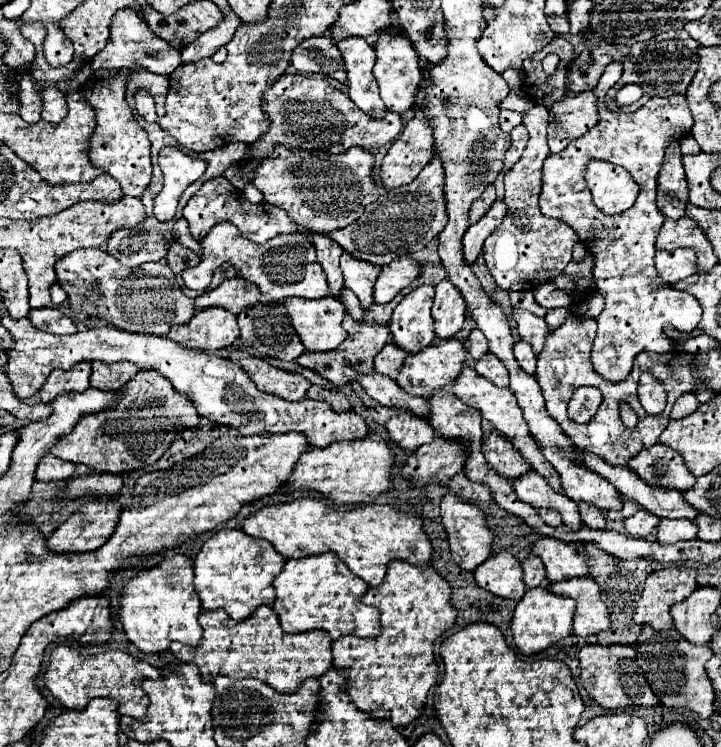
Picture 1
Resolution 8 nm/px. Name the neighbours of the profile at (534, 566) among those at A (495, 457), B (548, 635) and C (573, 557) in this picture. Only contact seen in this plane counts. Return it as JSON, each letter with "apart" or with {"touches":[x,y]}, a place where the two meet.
{"A":"apart","B":{"touches":[536,586]},"C":{"touches":[543,565]}}

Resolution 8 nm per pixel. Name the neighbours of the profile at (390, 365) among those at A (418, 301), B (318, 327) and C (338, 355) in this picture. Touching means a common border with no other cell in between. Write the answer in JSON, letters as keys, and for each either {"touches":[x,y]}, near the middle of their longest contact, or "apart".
{"A":{"touches":[399,347]},"B":"apart","C":{"touches":[377,353]}}

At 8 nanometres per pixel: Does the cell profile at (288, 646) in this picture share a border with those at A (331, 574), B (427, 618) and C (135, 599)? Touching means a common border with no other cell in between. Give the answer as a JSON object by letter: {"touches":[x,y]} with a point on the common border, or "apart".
{"A":{"touches":[299,631]},"B":{"touches":[331,653]},"C":{"touches":[188,644]}}

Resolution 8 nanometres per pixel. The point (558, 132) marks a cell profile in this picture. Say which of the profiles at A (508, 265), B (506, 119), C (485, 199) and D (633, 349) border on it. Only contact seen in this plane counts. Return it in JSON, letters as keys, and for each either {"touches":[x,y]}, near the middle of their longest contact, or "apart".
{"A":{"touches":[547,131]},"B":"apart","C":"apart","D":{"touches":[585,133]}}

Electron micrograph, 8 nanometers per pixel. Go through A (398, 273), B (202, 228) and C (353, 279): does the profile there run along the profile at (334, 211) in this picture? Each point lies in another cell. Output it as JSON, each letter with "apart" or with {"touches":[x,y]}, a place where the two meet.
{"A":"apart","B":{"touches":[288,215]},"C":"apart"}

